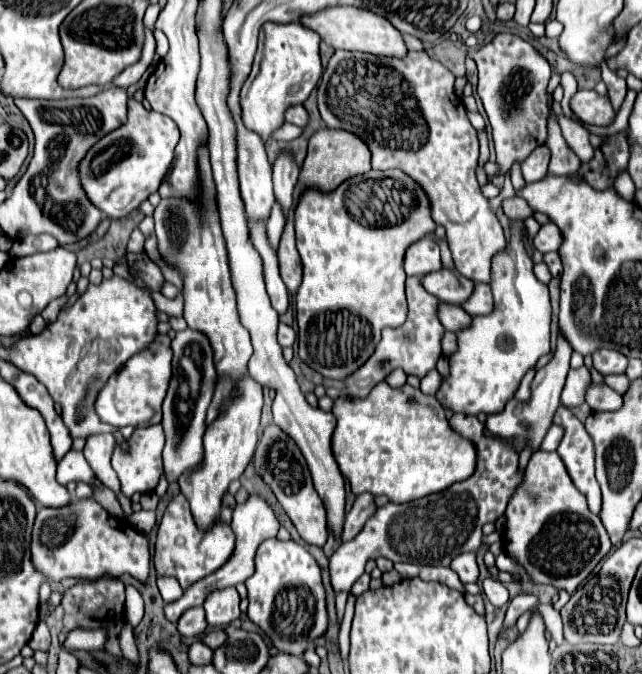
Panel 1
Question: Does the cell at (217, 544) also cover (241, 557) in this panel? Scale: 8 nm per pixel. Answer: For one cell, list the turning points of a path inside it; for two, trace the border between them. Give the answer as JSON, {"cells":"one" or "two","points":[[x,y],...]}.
{"cells":"two","points":[[185,591],[194,582],[203,580],[212,572],[218,570],[218,568],[221,568],[232,555],[235,548],[235,534],[229,525]]}

